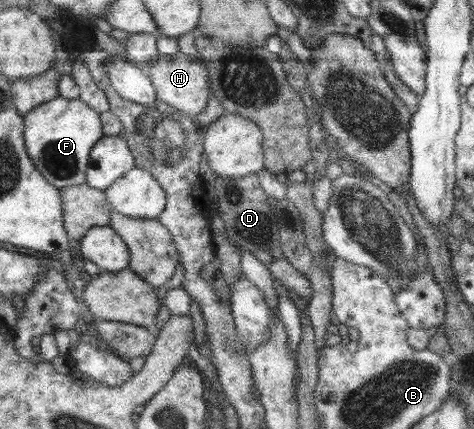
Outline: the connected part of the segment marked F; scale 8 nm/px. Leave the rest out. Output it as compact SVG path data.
M60 96L35 108L25 120L28 153L44 176L62 190L88 183L91 154L105 136L103 114L81 98L68 100Z

